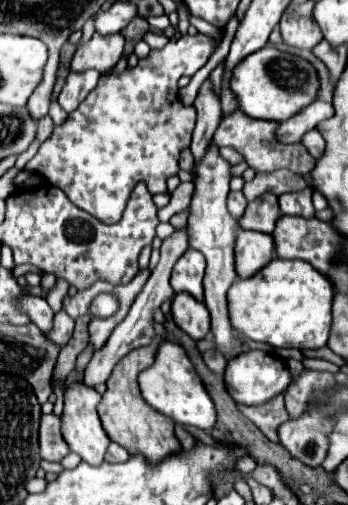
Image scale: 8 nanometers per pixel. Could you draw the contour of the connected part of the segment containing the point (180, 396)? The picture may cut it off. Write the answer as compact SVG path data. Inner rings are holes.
M164 340L158 346L154 364L140 374L140 392L142 392L142 398L154 410L172 418L176 424L202 428L206 432L212 432L216 424L216 408L210 394L206 392L200 376L196 374L194 364L190 362L186 350L174 342Z

